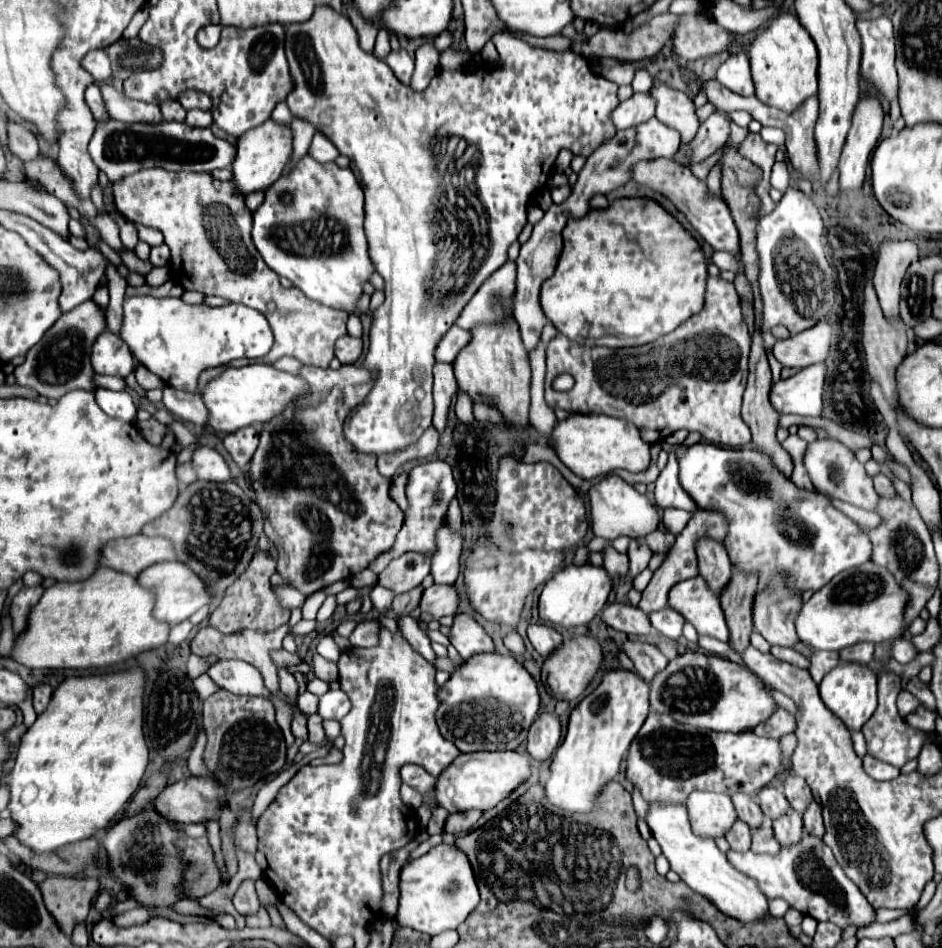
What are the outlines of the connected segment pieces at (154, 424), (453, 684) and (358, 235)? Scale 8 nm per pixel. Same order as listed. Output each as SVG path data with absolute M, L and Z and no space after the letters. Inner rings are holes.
M151 418L151 420L147 420L147 422L139 422L137 428L139 428L141 434L147 438L147 442L151 442L151 444L155 444L155 446L159 446L161 440L163 440L163 436L167 434L167 426L163 426L161 422L157 422L155 418Z
M483 652L465 660L439 688L437 698L439 708L435 712L435 718L439 732L443 734L443 738L451 740L461 752L515 750L527 738L529 726L537 718L539 710L539 692L531 674L513 656L501 656L497 652Z
M305 154L289 174L283 174L277 182L273 182L265 190L263 204L253 212L253 242L261 252L263 260L269 268L273 268L279 276L285 276L303 290L303 294L311 300L325 302L331 308L345 310L347 314L361 314L357 310L357 300L363 294L363 286L369 276L375 272L375 264L369 258L369 244L363 230L363 190L349 168L339 168L335 162L321 164L311 154ZM289 190L293 194L293 204L283 206L281 194Z

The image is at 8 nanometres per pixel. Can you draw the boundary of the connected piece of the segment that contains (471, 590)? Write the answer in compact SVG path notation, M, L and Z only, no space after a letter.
M503 458L497 474L493 520L483 530L475 552L467 558L465 586L471 608L487 620L517 626L525 596L563 568L563 548L577 546L587 528L585 504L555 466Z

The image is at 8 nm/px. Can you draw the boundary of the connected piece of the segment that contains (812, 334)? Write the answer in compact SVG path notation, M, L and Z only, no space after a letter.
M819 320L819 324L815 324L813 328L777 342L773 346L773 354L783 366L801 370L811 364L823 362L829 354L829 346L831 346L831 328L825 320Z

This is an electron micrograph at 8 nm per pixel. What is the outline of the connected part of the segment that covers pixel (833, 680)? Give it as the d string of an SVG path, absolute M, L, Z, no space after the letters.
M841 664L833 668L819 684L819 694L823 704L851 730L861 730L861 726L873 716L877 708L877 676L873 670L861 664Z

